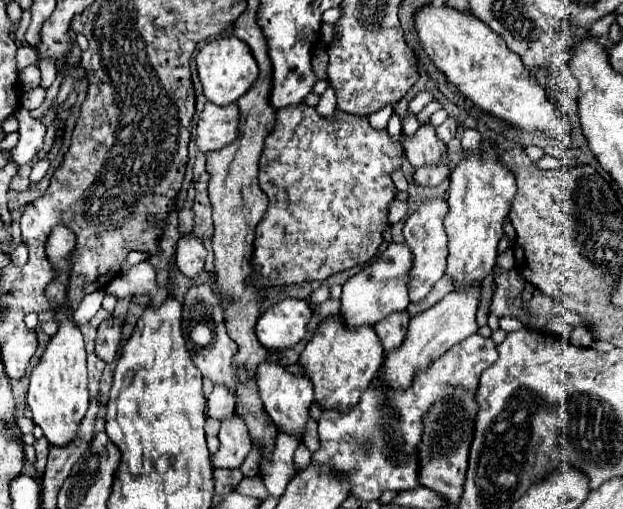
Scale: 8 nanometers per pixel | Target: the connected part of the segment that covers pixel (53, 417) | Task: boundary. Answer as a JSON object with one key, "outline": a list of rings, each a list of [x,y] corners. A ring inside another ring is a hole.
{"outline":[[[57,226],[53,228],[49,240],[47,240],[47,256],[53,262],[53,266],[59,270],[59,276],[55,282],[47,286],[47,296],[51,304],[55,306],[55,322],[59,322],[59,332],[51,338],[47,344],[47,350],[39,364],[35,366],[31,374],[31,386],[27,392],[27,402],[33,414],[33,422],[43,430],[45,438],[51,446],[67,446],[75,440],[81,420],[87,414],[89,408],[89,376],[85,366],[85,344],[81,330],[73,324],[71,312],[63,310],[63,304],[67,300],[67,272],[69,272],[69,258],[71,250],[75,246],[75,234],[65,228]]]}

